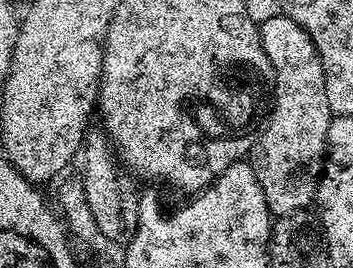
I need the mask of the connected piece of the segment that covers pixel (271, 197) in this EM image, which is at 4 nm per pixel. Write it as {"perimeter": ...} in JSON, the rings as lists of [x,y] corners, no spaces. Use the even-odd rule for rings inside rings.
{"perimeter":[[[269,17],[259,24],[259,36],[275,74],[275,90],[269,118],[249,152],[249,162],[272,216],[278,217],[306,211],[316,202],[333,116],[329,97],[325,97],[321,57],[309,33],[289,17]]]}

